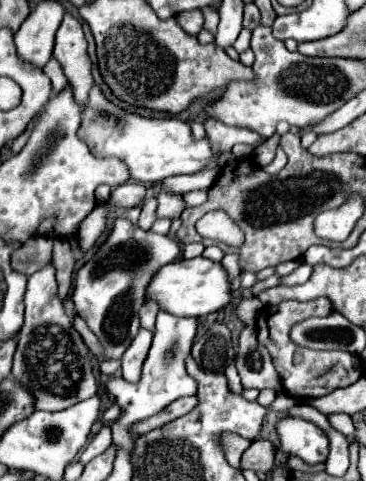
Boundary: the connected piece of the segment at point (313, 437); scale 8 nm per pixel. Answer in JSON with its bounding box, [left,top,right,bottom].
[276,417,330,465]

